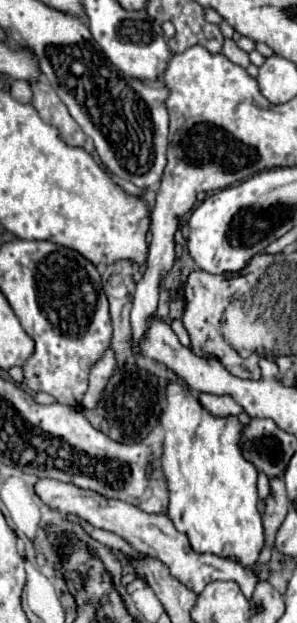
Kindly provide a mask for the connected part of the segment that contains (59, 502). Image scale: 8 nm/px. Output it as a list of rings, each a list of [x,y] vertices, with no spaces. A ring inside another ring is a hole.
[[[40,479],[36,483],[36,493],[40,495],[40,499],[48,507],[60,509],[64,513],[74,513],[98,529],[120,535],[124,541],[128,541],[142,555],[148,555],[148,557],[162,561],[170,569],[172,577],[176,577],[182,585],[186,585],[194,593],[202,593],[202,589],[212,581],[236,581],[240,585],[242,593],[250,599],[256,583],[260,581],[260,575],[254,569],[240,565],[240,561],[236,561],[236,559],[216,557],[212,553],[196,553],[192,549],[188,537],[172,525],[168,515],[162,515],[162,513],[150,515],[150,513],[144,513],[144,511],[140,511],[134,505],[128,505],[124,501],[106,499],[94,491],[84,491],[84,489],[78,489],[76,485],[54,481],[54,479]]]

